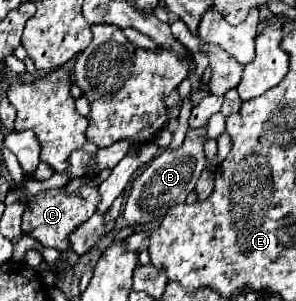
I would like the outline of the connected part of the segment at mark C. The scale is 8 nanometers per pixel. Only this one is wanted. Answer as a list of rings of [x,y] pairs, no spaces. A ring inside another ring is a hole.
[[[81,187],[73,195],[65,195],[61,189],[51,189],[37,197],[23,197],[25,201],[31,201],[31,209],[23,215],[23,231],[31,233],[45,247],[53,247],[57,251],[67,251],[69,249],[67,235],[95,213],[95,207],[99,201],[97,197],[99,197],[97,187]]]

